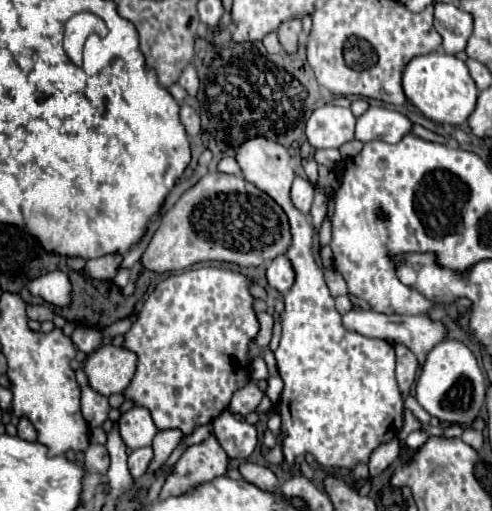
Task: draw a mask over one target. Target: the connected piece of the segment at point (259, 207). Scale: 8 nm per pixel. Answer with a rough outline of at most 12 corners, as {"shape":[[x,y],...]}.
{"shape":[[203,176],[163,216],[143,268],[259,266],[287,216],[243,176]]}

